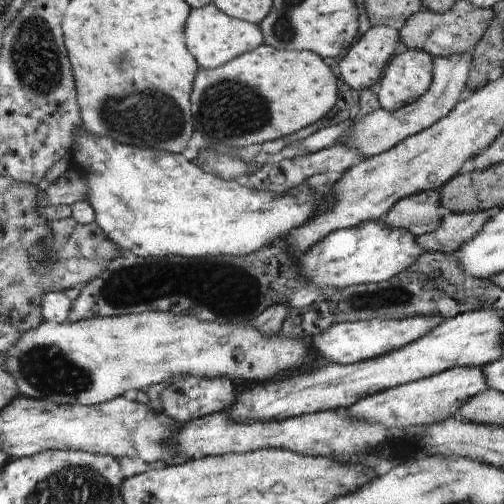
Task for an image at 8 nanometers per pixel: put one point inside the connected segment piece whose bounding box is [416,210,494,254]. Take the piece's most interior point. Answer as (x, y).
(456, 228)

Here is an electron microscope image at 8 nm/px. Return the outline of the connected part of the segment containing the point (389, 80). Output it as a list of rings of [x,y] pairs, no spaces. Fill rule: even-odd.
[[[420,49],[394,55],[379,83],[379,106],[388,112],[416,102],[430,88],[433,58]]]

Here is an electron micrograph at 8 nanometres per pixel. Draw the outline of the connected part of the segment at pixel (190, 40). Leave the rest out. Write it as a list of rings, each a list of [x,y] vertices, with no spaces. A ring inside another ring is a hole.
[[[214,3],[202,8],[191,9],[184,26],[185,43],[201,68],[214,69],[229,60],[256,50],[264,44],[260,25],[243,21],[224,14]]]

